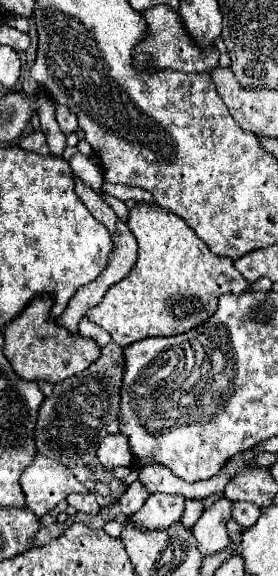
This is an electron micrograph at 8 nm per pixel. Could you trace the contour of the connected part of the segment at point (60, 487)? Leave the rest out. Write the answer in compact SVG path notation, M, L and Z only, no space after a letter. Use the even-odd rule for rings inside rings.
M38 454L36 460L24 470L24 474L20 476L20 486L26 494L28 510L32 510L36 516L50 512L72 492L88 492L68 466L42 454Z

